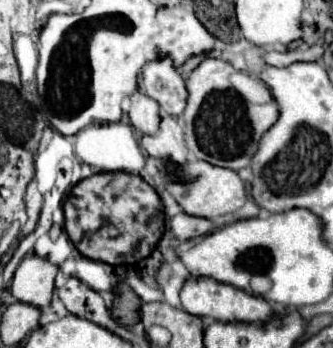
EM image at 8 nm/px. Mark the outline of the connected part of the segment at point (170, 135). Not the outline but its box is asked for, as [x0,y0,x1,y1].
[140,114,188,164]

